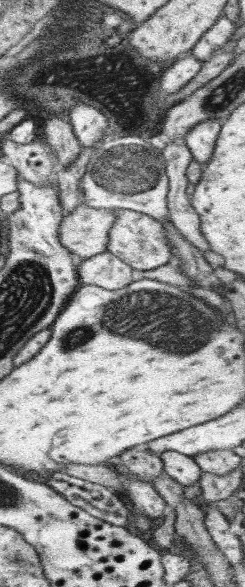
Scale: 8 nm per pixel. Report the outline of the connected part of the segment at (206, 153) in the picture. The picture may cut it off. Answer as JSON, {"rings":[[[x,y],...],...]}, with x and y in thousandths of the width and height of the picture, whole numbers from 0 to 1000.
{"rings":[[[845,203],[829,208],[792,211],[792,216],[755,228],[747,239],[763,254],[776,256],[788,273],[820,278],[824,283],[853,273],[878,239],[894,228],[894,204]]]}

